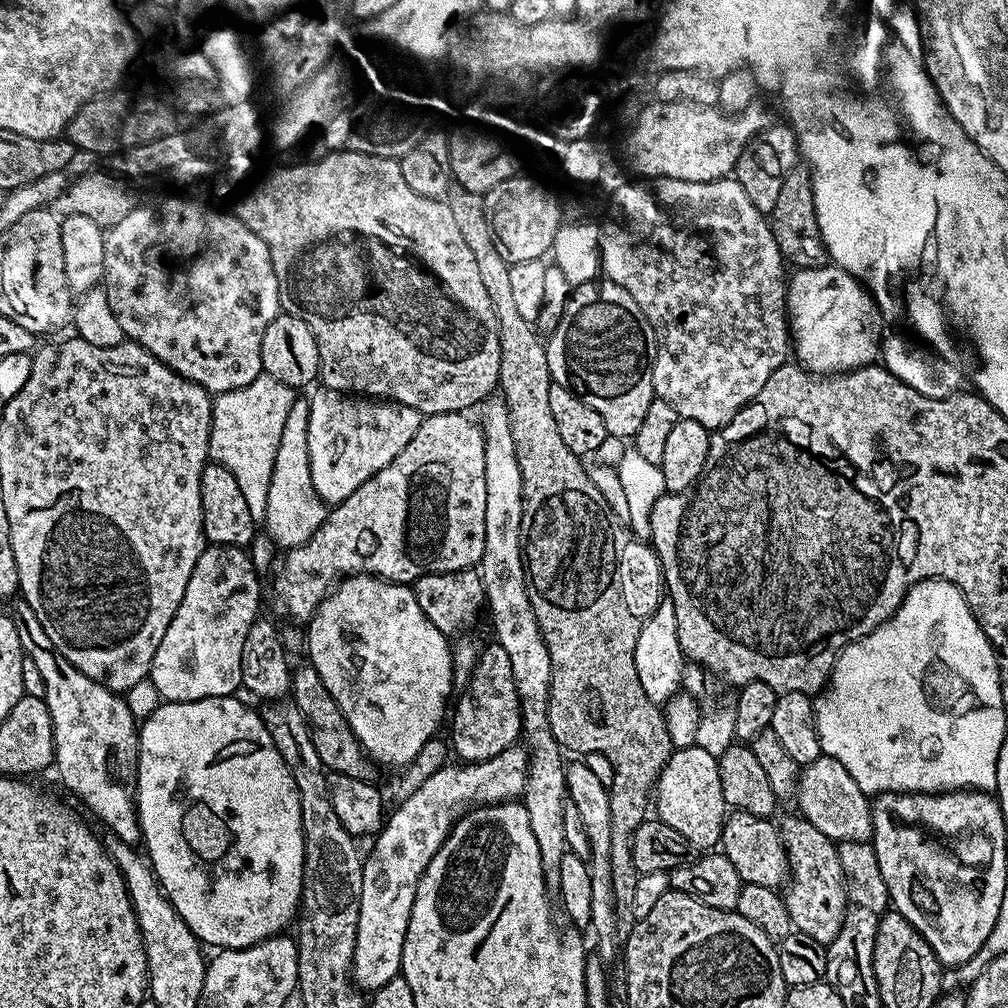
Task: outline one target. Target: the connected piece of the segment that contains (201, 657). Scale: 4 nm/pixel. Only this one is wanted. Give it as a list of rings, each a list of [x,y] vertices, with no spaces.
[[[221,544],[205,547],[194,566],[194,574],[190,574],[190,582],[186,582],[186,594],[182,594],[182,602],[170,626],[166,626],[166,634],[162,634],[162,642],[158,642],[158,650],[154,654],[150,679],[161,701],[181,704],[230,696],[237,691],[235,688],[241,687],[242,642],[246,642],[246,630],[250,630],[250,626],[258,619],[259,579],[261,577],[252,566],[252,557],[244,548]]]

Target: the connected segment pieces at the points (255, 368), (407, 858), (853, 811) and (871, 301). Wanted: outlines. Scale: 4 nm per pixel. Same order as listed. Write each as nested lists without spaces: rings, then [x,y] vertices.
[[[168,200],[157,208],[141,206],[135,208],[122,222],[107,229],[104,233],[104,245],[106,246],[106,266],[104,267],[104,279],[102,287],[108,294],[110,310],[114,310],[114,318],[118,318],[118,326],[122,326],[125,337],[131,343],[141,344],[154,358],[161,360],[170,370],[174,370],[182,378],[202,386],[210,394],[219,394],[238,390],[242,386],[250,386],[254,378],[262,375],[262,334],[266,334],[266,326],[274,322],[274,318],[280,315],[280,283],[278,274],[274,270],[274,262],[270,256],[270,250],[266,242],[262,240],[246,224],[231,211],[219,212],[216,208],[207,208],[204,204],[195,204],[192,200]]]
[[[517,742],[489,760],[448,762],[418,786],[406,802],[387,813],[380,831],[371,841],[372,849],[366,852],[362,870],[358,938],[350,973],[357,988],[375,990],[401,975],[406,930],[410,926],[420,875],[430,866],[430,858],[438,854],[442,842],[452,833],[463,813],[477,806],[502,804],[523,797],[529,759],[529,749]]]
[[[820,755],[814,762],[803,765],[796,785],[795,801],[800,802],[799,815],[817,830],[822,830],[826,838],[834,841],[871,841],[872,806],[869,793],[860,789],[858,782],[850,778],[846,766],[834,758]]]
[[[825,266],[793,271],[786,284],[786,315],[795,359],[810,374],[853,372],[881,355],[886,317],[881,305],[847,268]]]

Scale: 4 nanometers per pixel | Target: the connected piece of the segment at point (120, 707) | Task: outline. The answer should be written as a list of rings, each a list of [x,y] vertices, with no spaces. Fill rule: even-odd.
[[[23,598],[15,601],[16,609],[10,612],[14,627],[18,629],[18,642],[22,642],[25,656],[34,658],[34,666],[42,674],[44,695],[42,699],[50,710],[50,718],[54,726],[54,772],[60,775],[60,780],[105,824],[111,835],[117,836],[122,842],[136,846],[141,843],[140,819],[136,813],[136,798],[133,789],[124,781],[124,776],[131,777],[136,766],[138,751],[138,720],[128,708],[128,701],[123,695],[111,692],[98,682],[86,678],[82,670],[73,666],[46,638],[46,630],[42,630],[42,622],[34,618],[34,610]]]

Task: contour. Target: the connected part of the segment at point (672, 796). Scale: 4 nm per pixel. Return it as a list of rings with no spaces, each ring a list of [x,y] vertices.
[[[695,746],[677,748],[654,783],[654,812],[666,826],[674,826],[682,838],[686,838],[698,850],[712,850],[720,843],[720,835],[726,819],[726,805],[722,794],[722,778],[718,774],[717,757]]]

